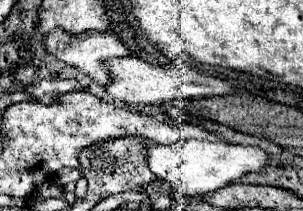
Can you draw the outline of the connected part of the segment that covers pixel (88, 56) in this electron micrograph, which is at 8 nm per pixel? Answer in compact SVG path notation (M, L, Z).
M60 28L54 30L52 34L46 36L44 40L46 50L50 54L54 54L58 60L70 64L70 66L78 66L82 72L86 72L92 80L96 80L98 84L110 84L110 70L106 68L106 60L110 58L122 58L122 56L132 56L132 50L128 46L124 46L122 38L118 34L112 32L100 32L100 34L80 34L80 36L68 36L66 32L62 32Z

